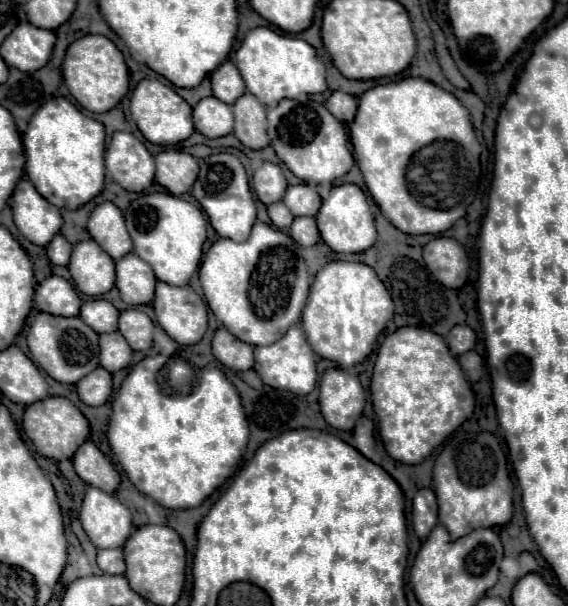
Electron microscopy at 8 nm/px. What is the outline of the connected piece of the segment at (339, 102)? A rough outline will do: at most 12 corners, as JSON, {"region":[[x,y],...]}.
{"region":[[333,91],[325,105],[343,123],[351,123],[357,99]]}

